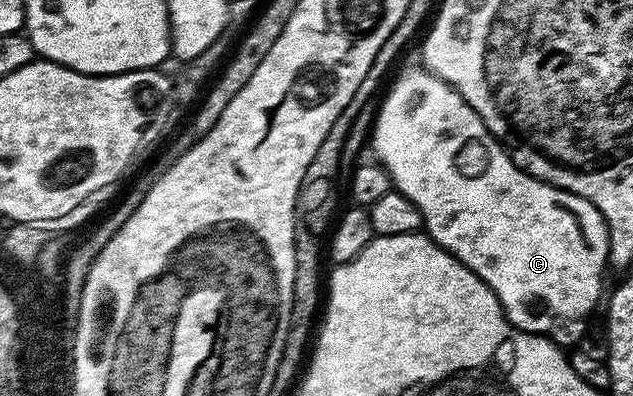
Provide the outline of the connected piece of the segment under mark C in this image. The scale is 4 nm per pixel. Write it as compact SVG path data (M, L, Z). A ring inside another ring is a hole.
M417 66L411 72L406 72L390 88L382 109L378 112L378 121L374 124L374 156L373 159L385 168L390 175L391 185L400 194L404 194L420 210L425 231L431 240L434 240L446 252L450 252L468 270L475 272L480 279L496 294L496 298L502 303L506 312L506 319L525 332L534 332L538 336L552 338L559 346L574 344L586 332L586 319L590 311L598 304L598 295L602 292L602 271L607 271L608 257L610 254L610 239L606 233L606 223L602 215L584 198L576 194L566 192L563 188L553 188L551 184L545 184L542 180L532 178L524 170L512 162L512 158L505 148L499 144L498 139L486 129L480 114L468 106L455 88L443 82L439 76L427 72L425 67Z

